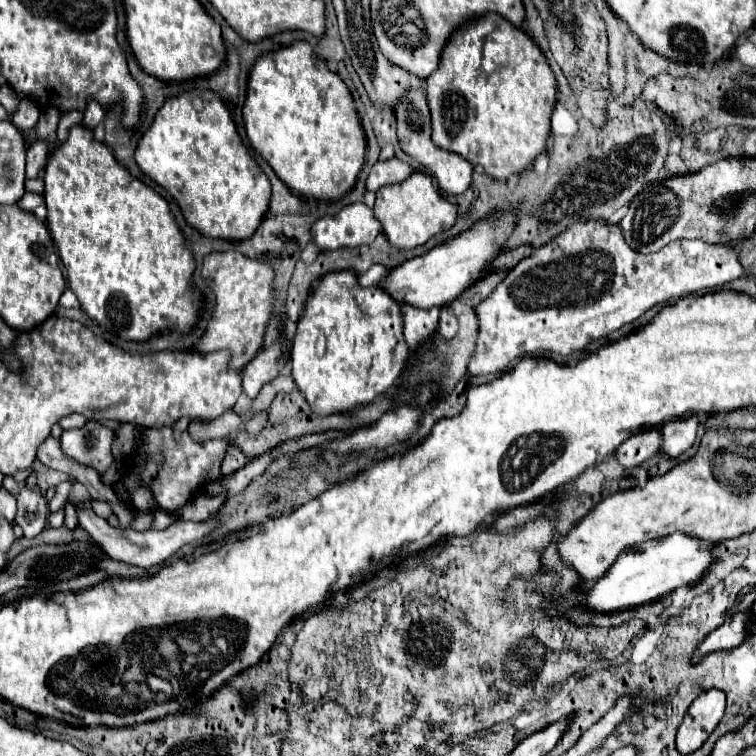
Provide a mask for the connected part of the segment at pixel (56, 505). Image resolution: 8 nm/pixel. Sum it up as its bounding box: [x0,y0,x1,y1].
[48,483,72,511]

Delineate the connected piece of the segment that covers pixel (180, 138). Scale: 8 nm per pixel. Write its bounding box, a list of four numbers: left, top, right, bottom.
[136,91,272,241]

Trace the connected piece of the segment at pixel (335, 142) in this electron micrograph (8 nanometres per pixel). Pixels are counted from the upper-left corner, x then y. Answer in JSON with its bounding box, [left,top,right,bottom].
[242,41,366,201]

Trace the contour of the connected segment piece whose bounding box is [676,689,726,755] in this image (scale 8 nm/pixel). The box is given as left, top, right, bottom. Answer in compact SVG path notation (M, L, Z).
M708 689L702 695L698 695L698 699L694 699L694 703L690 705L690 711L686 711L682 725L678 725L676 749L682 755L700 749L718 725L718 721L722 719L724 707L726 697L722 697L722 691L718 689Z

